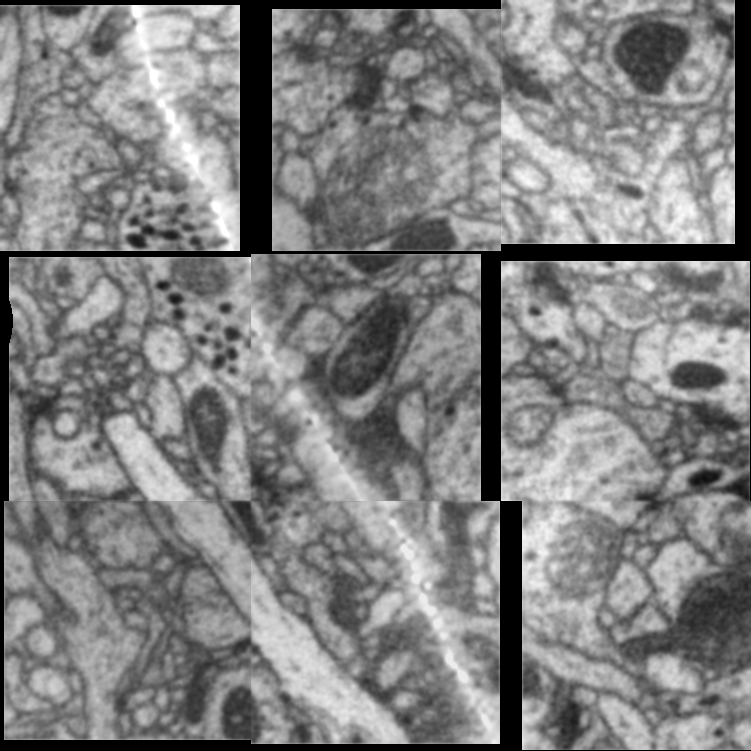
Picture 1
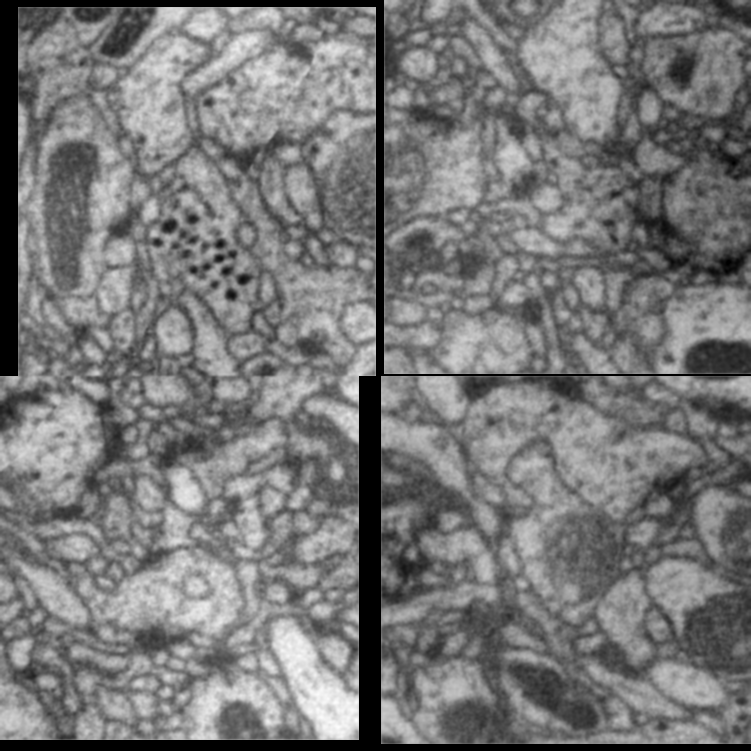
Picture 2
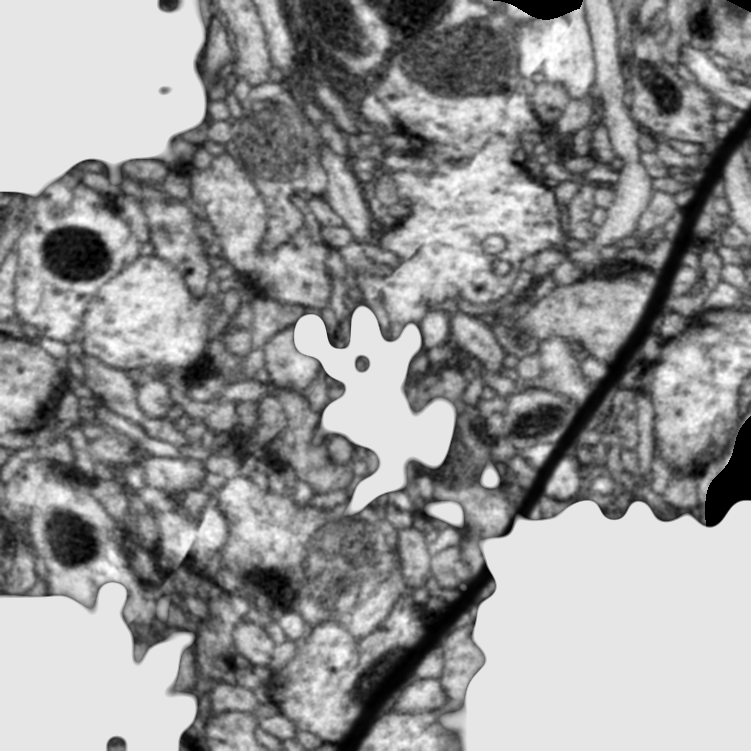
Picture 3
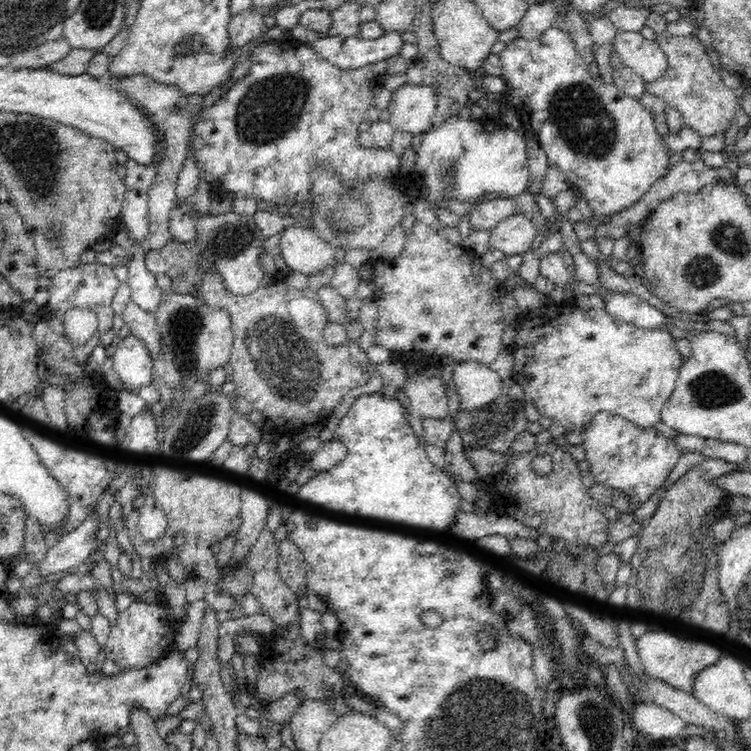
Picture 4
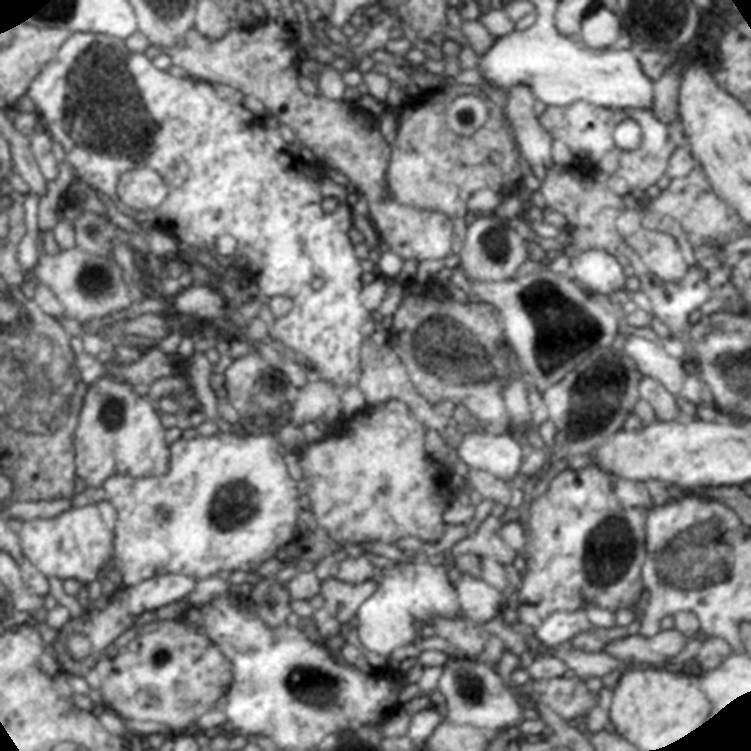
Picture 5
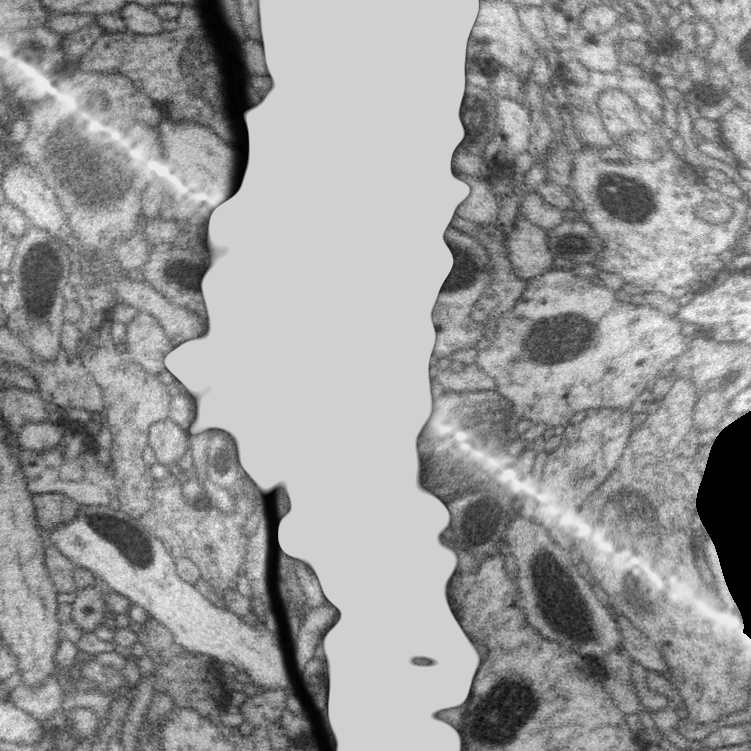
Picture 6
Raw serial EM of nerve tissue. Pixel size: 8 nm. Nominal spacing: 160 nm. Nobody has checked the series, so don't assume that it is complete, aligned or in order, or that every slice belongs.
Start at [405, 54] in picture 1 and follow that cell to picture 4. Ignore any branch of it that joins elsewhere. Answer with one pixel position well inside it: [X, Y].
[413, 107]

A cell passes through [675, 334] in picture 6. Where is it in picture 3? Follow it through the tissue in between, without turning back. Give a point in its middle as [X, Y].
[140, 318]

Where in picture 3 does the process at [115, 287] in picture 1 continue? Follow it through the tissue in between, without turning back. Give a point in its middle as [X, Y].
[421, 748]

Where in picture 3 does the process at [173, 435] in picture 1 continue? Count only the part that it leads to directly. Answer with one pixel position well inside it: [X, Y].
[560, 374]

